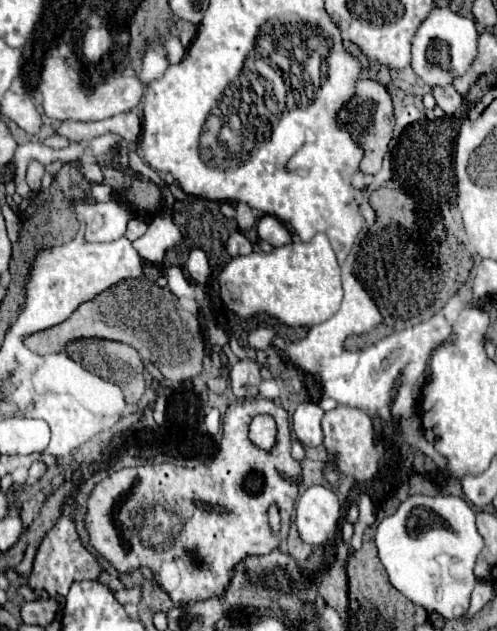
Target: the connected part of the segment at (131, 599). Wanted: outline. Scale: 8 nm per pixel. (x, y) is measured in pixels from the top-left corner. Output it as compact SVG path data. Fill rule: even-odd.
M132 586L132 588L124 588L124 590L114 590L114 598L124 606L138 606L142 600L142 588Z

